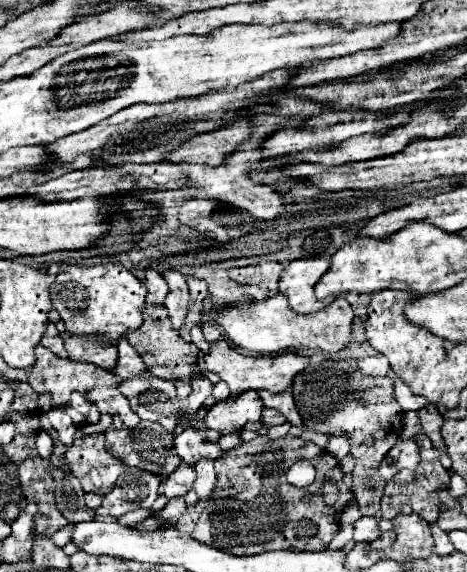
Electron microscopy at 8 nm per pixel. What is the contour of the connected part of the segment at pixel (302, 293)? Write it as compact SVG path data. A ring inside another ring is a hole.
M294 259L288 263L278 281L278 293L288 297L292 311L306 315L324 307L324 303L314 297L314 285L328 267L330 263L324 259Z

